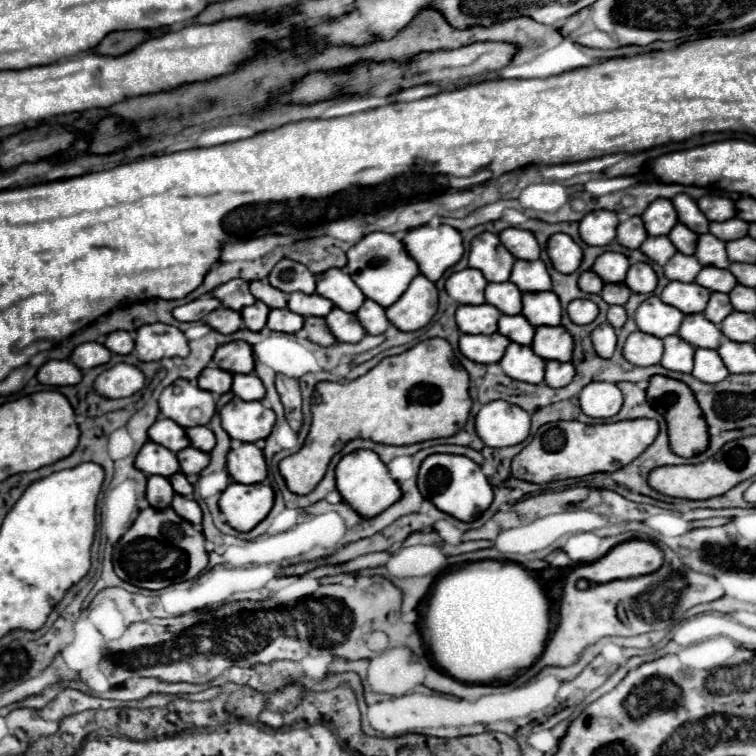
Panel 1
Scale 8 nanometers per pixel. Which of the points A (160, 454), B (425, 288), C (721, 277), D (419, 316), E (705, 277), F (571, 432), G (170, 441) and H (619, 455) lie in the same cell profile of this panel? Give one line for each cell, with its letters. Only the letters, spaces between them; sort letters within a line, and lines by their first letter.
A
B D
C E
F H
G

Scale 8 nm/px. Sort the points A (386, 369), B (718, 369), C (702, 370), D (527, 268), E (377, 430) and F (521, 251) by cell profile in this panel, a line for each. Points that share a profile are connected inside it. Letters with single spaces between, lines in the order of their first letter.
A E
B C
D
F

